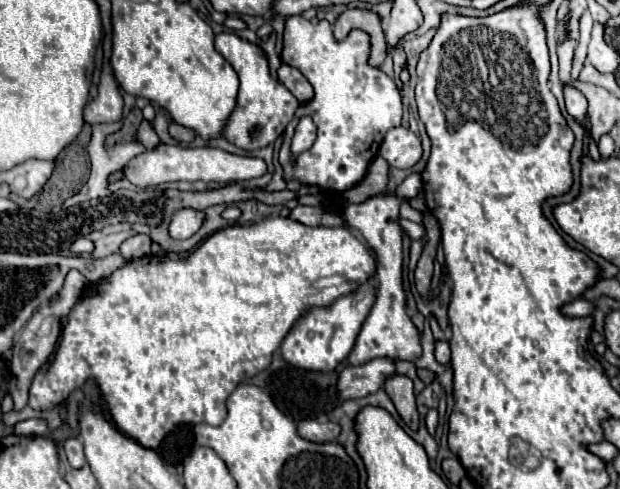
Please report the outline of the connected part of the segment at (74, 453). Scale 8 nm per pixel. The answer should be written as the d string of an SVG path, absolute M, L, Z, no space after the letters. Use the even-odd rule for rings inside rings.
M76 437L64 439L60 445L64 447L64 451L66 451L68 461L70 461L72 467L82 467L86 463L86 459L84 459L84 447L82 447L82 443Z

